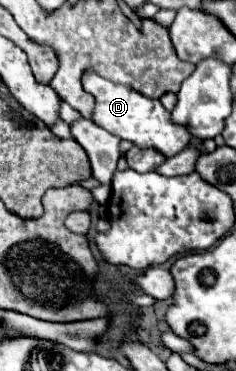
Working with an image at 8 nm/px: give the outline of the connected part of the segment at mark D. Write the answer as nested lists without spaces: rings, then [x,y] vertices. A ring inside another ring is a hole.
[[[86,71],[82,83],[84,83],[84,89],[90,95],[94,95],[94,99],[96,99],[96,105],[92,111],[92,121],[96,125],[104,127],[108,133],[112,133],[120,139],[126,139],[140,149],[156,149],[166,159],[174,157],[176,153],[180,153],[182,149],[188,147],[188,143],[192,139],[188,129],[174,125],[170,121],[170,113],[164,109],[164,105],[158,99],[144,97],[142,93],[138,93],[126,85],[118,85],[104,77],[98,77],[94,71]]]

